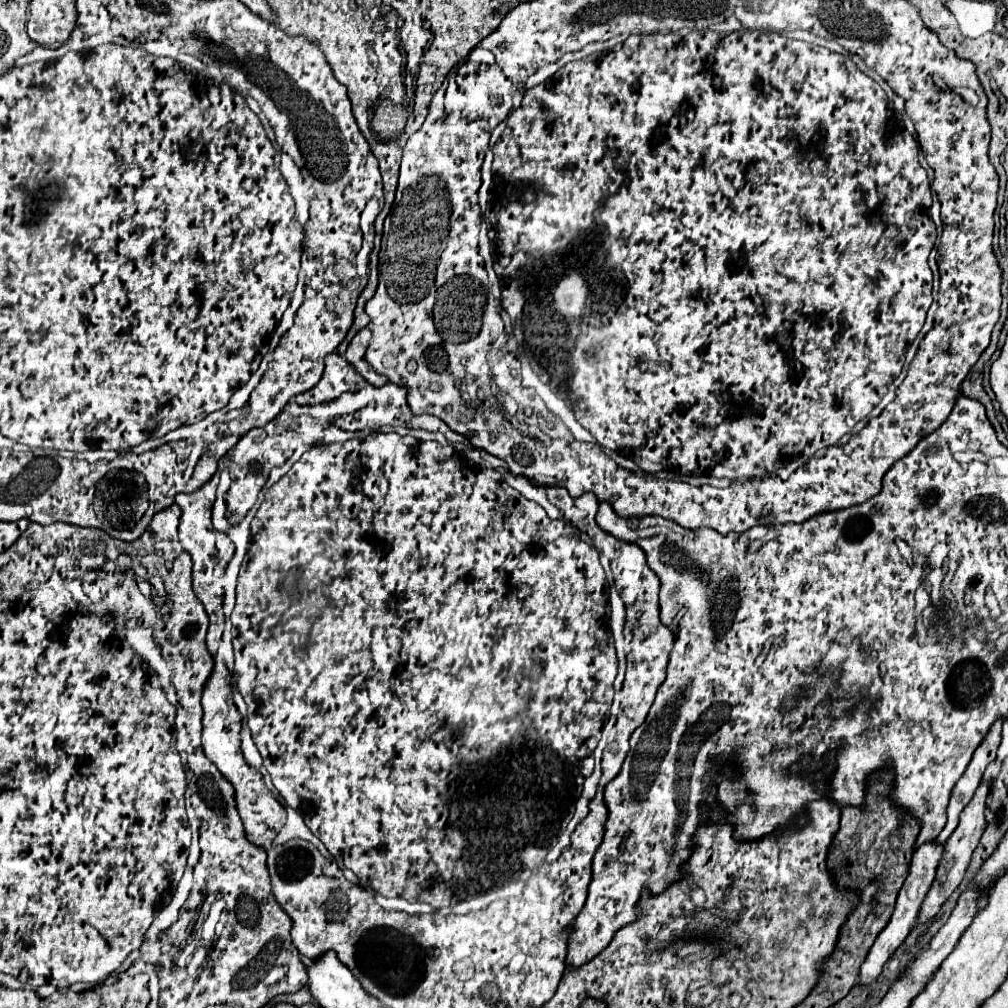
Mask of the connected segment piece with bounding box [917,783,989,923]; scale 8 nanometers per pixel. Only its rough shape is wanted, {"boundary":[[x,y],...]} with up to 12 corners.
{"boundary":[[979,785],[945,843],[917,923],[931,921],[965,877],[985,831],[989,787]]}

